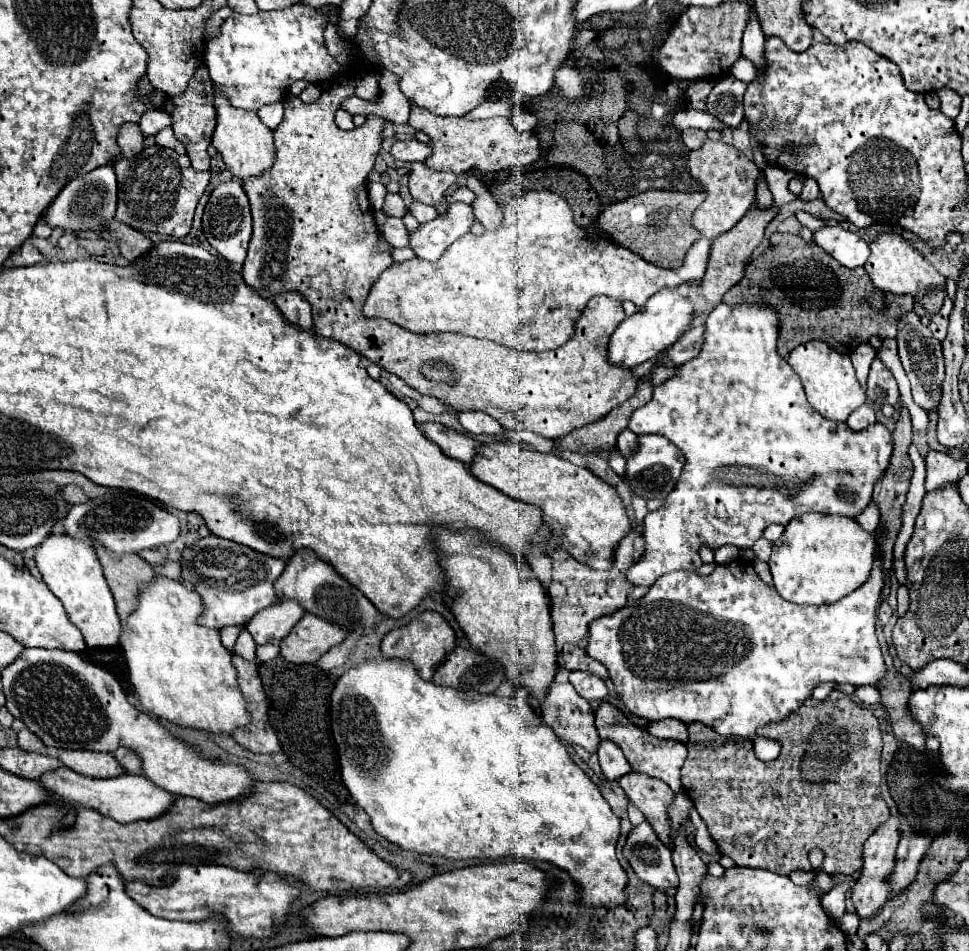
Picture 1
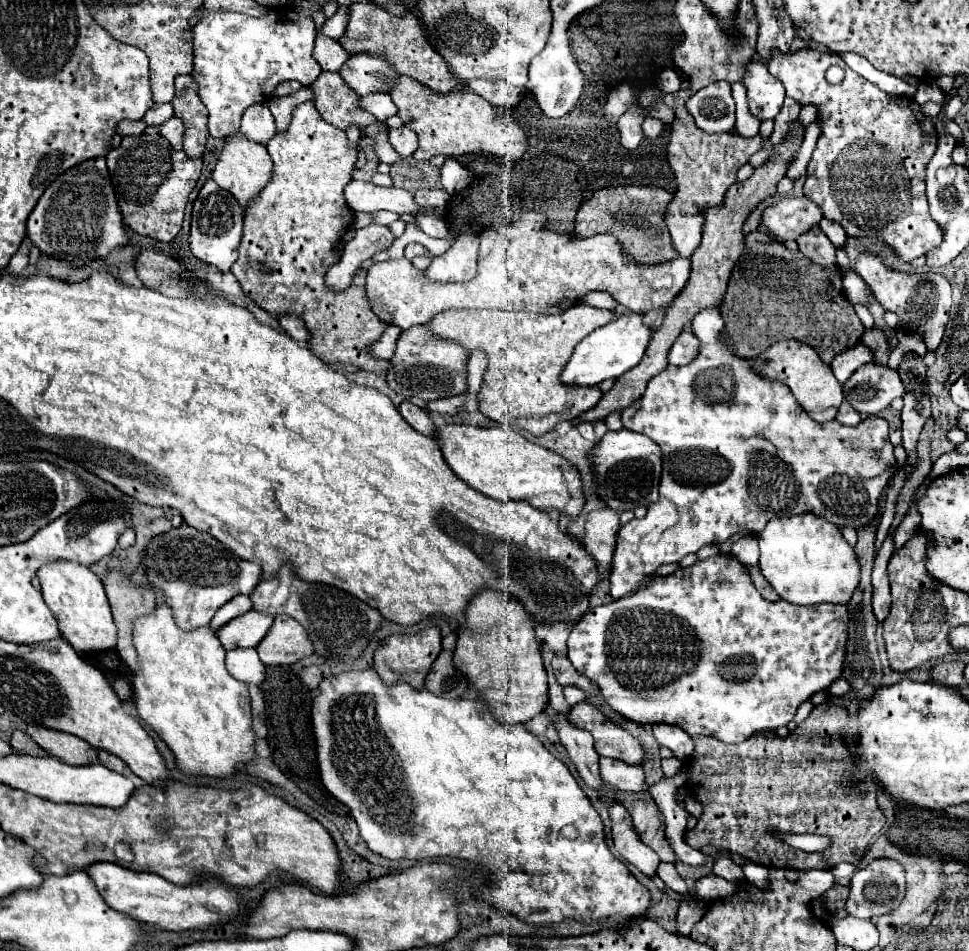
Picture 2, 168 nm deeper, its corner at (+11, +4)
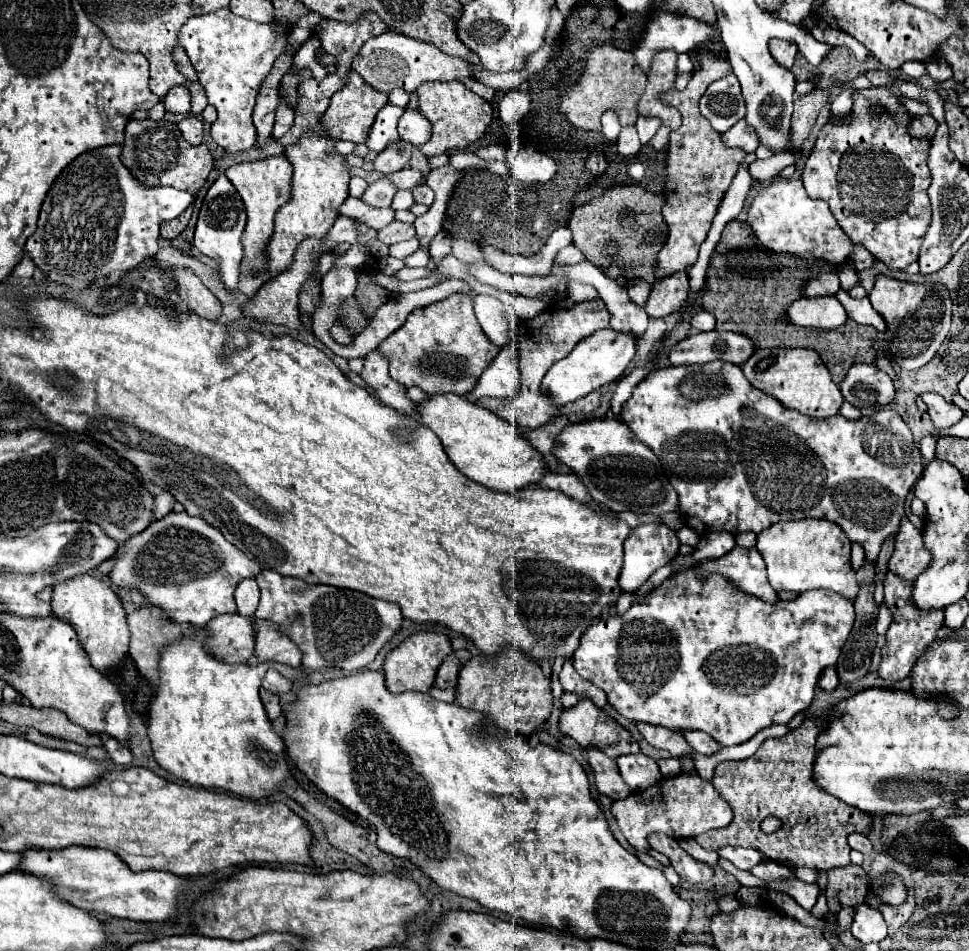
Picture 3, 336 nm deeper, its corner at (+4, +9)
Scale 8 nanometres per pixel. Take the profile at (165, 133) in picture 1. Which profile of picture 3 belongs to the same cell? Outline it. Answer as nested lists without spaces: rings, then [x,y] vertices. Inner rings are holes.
[[[189,115],[183,121],[179,121],[177,127],[183,133],[185,141],[189,141],[191,145],[199,145],[201,143],[201,139],[203,139],[203,121],[199,117]]]

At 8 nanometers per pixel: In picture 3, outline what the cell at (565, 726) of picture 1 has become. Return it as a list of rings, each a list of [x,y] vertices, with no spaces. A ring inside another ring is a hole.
[[[597,747],[587,749],[587,759],[595,771],[595,783],[597,783],[597,791],[601,795],[607,795],[611,799],[625,799],[631,793],[631,789],[619,775],[615,759],[607,757]]]

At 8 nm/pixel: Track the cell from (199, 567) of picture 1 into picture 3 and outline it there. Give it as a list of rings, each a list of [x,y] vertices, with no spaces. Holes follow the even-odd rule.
[[[169,513],[161,521],[151,523],[143,533],[127,539],[119,545],[125,549],[123,555],[115,555],[115,565],[109,577],[119,587],[137,587],[149,603],[159,605],[167,611],[167,617],[175,623],[189,623],[193,627],[205,627],[213,617],[223,613],[235,613],[233,591],[243,579],[257,577],[261,567],[247,559],[235,545],[231,545],[217,527],[207,525],[201,517],[189,517],[187,513]]]

